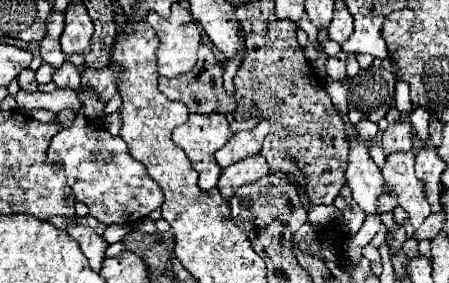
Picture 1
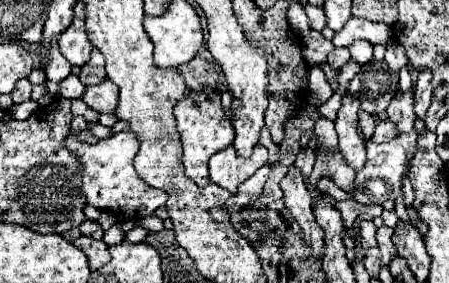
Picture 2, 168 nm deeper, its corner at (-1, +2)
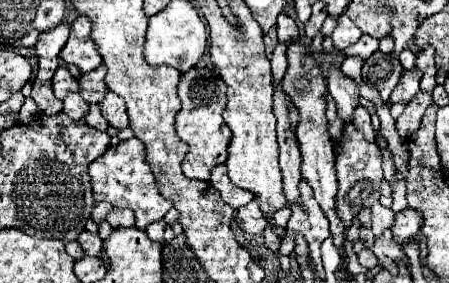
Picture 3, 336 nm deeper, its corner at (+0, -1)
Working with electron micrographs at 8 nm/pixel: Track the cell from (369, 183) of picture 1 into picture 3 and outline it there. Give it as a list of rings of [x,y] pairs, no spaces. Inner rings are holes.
[[[334,63],[330,67],[328,77],[326,77],[326,87],[328,87],[328,93],[336,101],[336,111],[338,111],[338,117],[342,119],[342,123],[344,125],[352,123],[354,109],[360,105],[360,87],[358,87],[358,83],[354,79],[342,75],[340,63]]]

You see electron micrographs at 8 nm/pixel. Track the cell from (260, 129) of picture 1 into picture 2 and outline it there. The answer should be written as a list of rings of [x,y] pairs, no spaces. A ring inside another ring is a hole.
[[[229,146],[227,150],[215,154],[209,160],[209,178],[221,188],[227,188],[231,194],[237,192],[239,184],[251,178],[263,164],[267,164],[267,148],[257,146],[249,158],[239,158]]]

